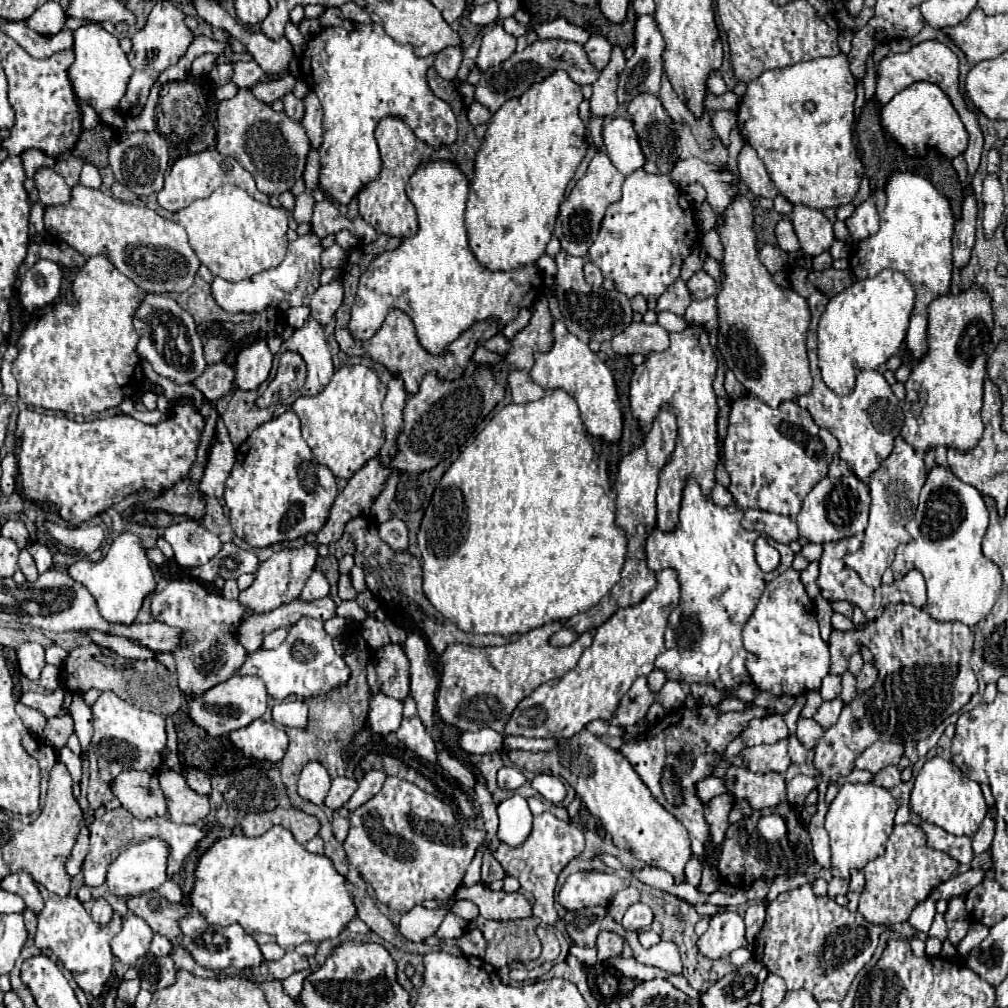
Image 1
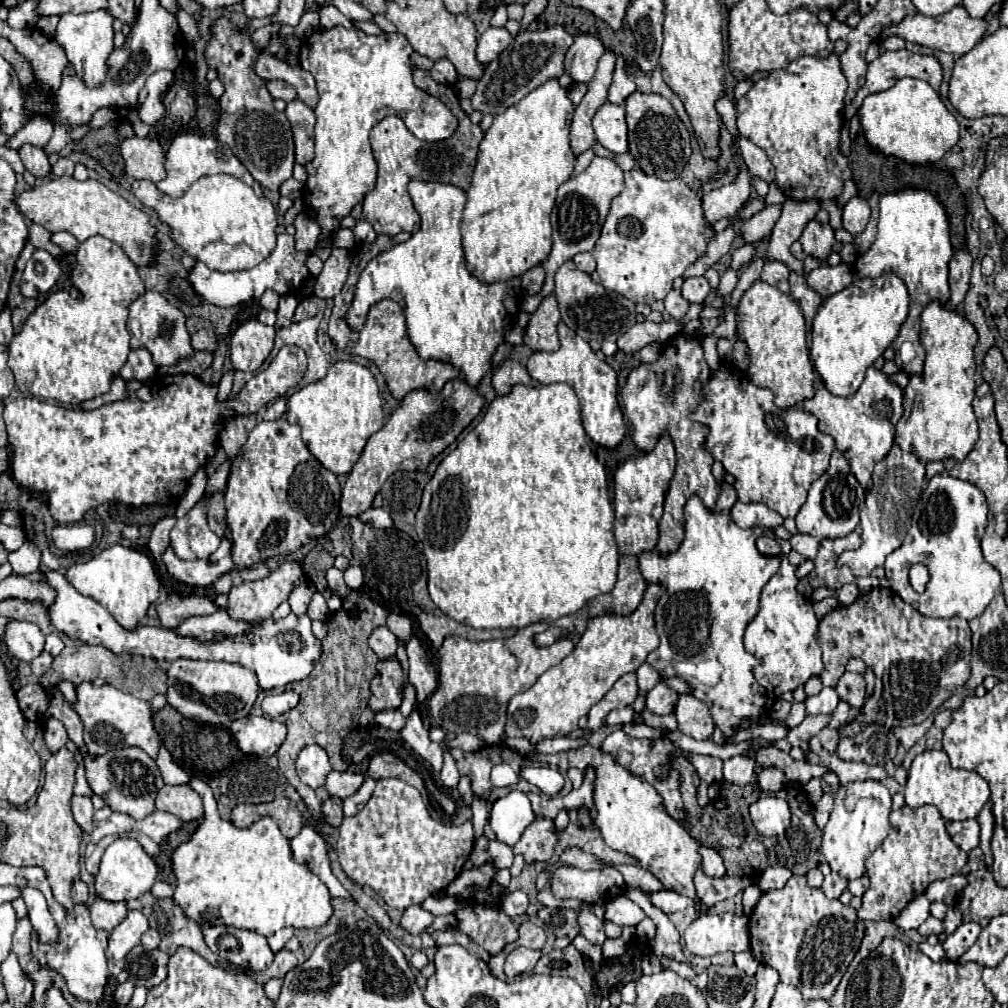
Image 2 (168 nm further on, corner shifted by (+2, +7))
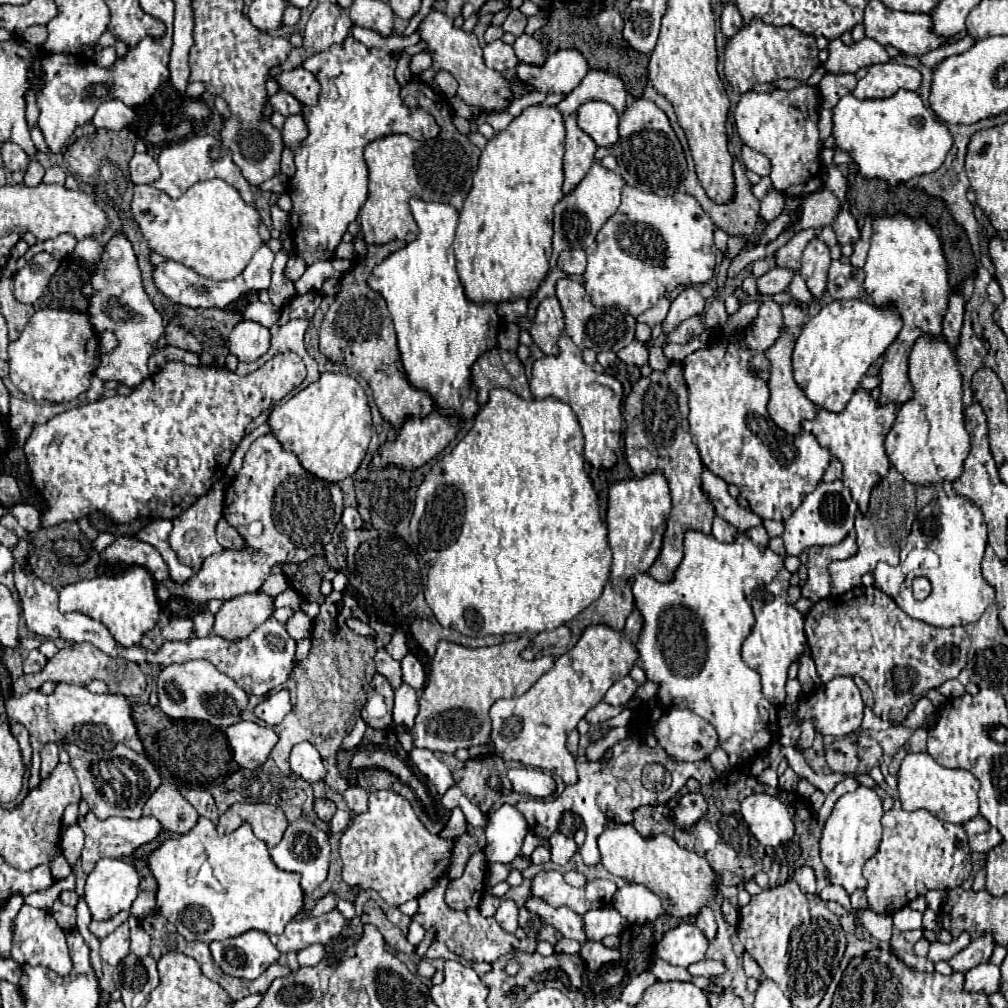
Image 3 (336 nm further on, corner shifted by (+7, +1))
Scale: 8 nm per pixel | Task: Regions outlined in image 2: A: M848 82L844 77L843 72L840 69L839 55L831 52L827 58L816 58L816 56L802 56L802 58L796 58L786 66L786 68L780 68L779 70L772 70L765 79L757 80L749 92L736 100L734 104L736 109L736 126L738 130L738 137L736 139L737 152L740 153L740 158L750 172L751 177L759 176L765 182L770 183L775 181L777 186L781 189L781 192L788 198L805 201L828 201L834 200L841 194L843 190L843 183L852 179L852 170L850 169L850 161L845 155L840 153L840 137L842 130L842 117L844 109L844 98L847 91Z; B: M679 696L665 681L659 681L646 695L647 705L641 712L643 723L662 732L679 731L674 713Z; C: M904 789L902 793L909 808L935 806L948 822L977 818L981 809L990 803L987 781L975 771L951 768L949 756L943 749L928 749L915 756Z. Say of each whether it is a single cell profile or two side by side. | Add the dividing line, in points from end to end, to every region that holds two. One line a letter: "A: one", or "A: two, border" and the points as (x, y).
A: two, border (739, 136), (747, 137), (766, 154), (775, 171), (774, 180)
B: two, border (646, 706), (657, 715), (673, 712)
C: one

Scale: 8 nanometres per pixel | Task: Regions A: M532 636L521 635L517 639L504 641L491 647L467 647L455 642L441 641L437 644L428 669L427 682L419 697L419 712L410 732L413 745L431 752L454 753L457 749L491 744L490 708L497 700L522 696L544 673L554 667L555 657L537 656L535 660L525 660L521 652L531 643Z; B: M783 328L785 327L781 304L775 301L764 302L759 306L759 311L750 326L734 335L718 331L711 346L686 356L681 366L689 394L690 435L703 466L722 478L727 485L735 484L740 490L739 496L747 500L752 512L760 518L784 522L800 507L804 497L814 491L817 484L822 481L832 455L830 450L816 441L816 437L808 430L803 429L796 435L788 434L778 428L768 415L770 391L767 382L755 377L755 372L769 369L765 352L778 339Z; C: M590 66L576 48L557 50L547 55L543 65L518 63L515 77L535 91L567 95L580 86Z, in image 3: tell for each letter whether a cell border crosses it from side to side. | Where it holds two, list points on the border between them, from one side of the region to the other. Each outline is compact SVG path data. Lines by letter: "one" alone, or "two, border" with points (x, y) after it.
A: one
B: one
C: one

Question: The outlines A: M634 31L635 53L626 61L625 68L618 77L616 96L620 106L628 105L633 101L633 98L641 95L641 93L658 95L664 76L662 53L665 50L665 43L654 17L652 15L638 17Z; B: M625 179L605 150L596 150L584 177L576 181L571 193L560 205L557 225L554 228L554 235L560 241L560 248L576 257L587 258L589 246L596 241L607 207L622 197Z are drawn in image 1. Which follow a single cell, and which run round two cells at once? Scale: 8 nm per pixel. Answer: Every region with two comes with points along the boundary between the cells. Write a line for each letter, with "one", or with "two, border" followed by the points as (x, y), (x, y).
A: one
B: one

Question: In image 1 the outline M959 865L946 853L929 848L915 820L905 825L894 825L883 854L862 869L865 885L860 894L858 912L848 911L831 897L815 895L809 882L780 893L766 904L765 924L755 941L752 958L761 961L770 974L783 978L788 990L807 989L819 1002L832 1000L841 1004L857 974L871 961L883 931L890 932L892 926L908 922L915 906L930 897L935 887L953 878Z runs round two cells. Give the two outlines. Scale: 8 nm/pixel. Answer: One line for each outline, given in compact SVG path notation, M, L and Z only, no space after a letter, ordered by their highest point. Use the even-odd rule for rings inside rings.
M915 820L894 825L883 854L862 869L865 885L860 894L858 912L869 923L892 927L908 922L915 906L930 897L935 887L953 878L959 865L946 853L929 848Z
M808 882L780 893L766 904L765 924L755 941L752 958L761 961L770 974L783 978L788 990L807 989L819 1002L832 1000L841 1004L857 974L871 961L880 935L890 930L888 925L869 923L859 912L848 911L831 897L815 895Z

